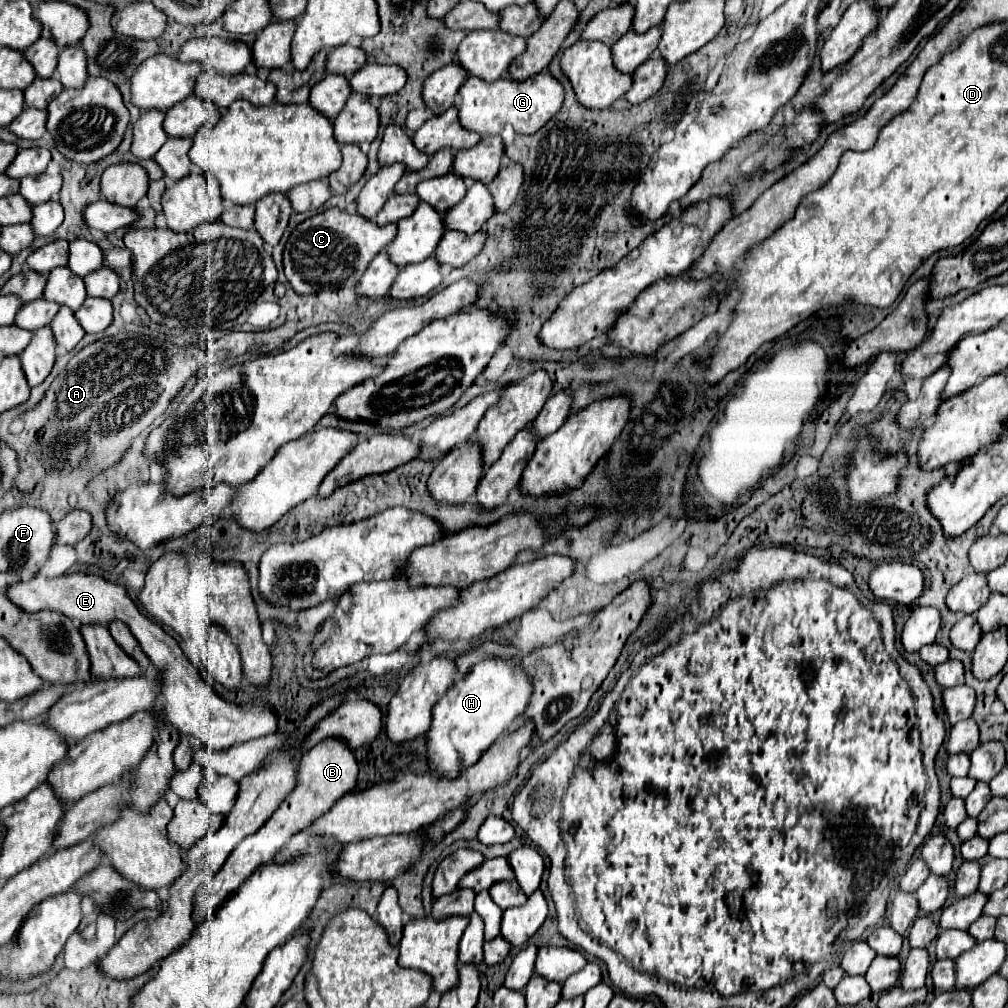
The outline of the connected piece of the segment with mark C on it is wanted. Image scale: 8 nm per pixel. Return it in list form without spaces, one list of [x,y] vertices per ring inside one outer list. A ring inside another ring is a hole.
[[[328,208],[294,228],[284,248],[284,274],[298,294],[350,288],[366,272],[372,258],[382,252],[398,234],[396,224],[378,226],[360,214]]]

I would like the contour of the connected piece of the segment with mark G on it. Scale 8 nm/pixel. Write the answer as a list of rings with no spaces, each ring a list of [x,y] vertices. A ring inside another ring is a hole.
[[[548,70],[534,74],[524,82],[512,78],[500,78],[494,82],[484,82],[478,76],[468,76],[458,92],[458,116],[466,130],[478,134],[502,134],[506,124],[512,124],[518,134],[534,134],[542,128],[564,102],[564,86]]]

